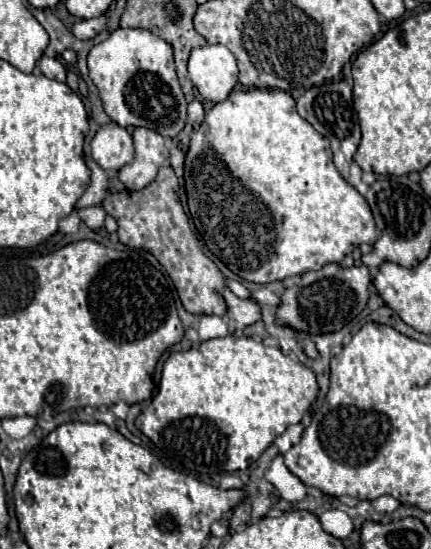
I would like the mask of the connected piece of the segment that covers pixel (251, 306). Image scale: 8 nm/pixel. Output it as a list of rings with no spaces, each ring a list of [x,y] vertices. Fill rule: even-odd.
[[[229,288],[223,290],[223,298],[227,304],[227,312],[221,318],[229,326],[229,332],[235,332],[239,328],[245,328],[261,320],[259,306],[253,300],[241,300]]]

